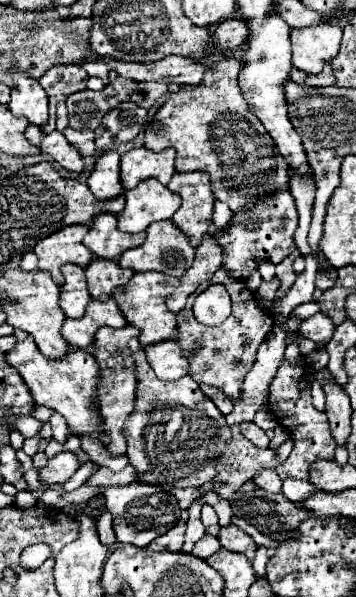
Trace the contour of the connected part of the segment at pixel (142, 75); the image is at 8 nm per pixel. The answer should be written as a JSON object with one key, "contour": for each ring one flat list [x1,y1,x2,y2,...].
{"contour":[[168,56,160,62,152,62,150,66,140,64,126,64,126,62,108,62,108,58,102,58,112,70,116,70,122,78,130,78,136,82,174,82,174,84,200,84,202,74,206,72,204,64,192,62,190,58,180,56]]}

